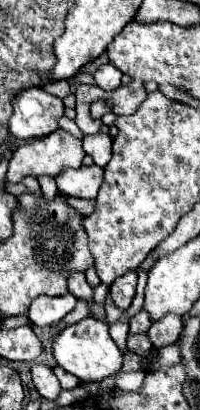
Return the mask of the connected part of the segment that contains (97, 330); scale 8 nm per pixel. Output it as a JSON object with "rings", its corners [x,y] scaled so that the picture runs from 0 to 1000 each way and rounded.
{"rings":[[[450,771],[320,800],[260,839],[260,863],[290,893],[310,893],[330,907],[370,912],[410,932],[500,932],[610,898],[610,859],[590,854],[580,834],[550,824],[540,795]]]}

